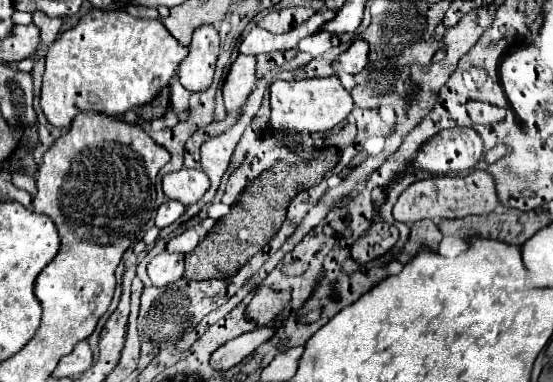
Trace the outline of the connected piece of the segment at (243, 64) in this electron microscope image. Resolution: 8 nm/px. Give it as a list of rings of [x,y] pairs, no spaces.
[[[237,56],[231,64],[227,80],[223,84],[223,100],[229,114],[237,112],[239,106],[245,102],[249,92],[255,88],[257,80],[257,58],[255,56]]]

